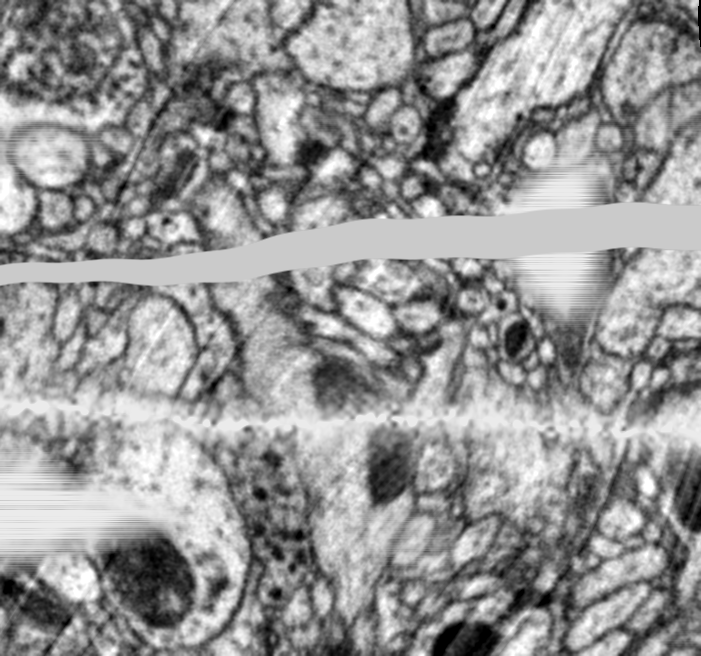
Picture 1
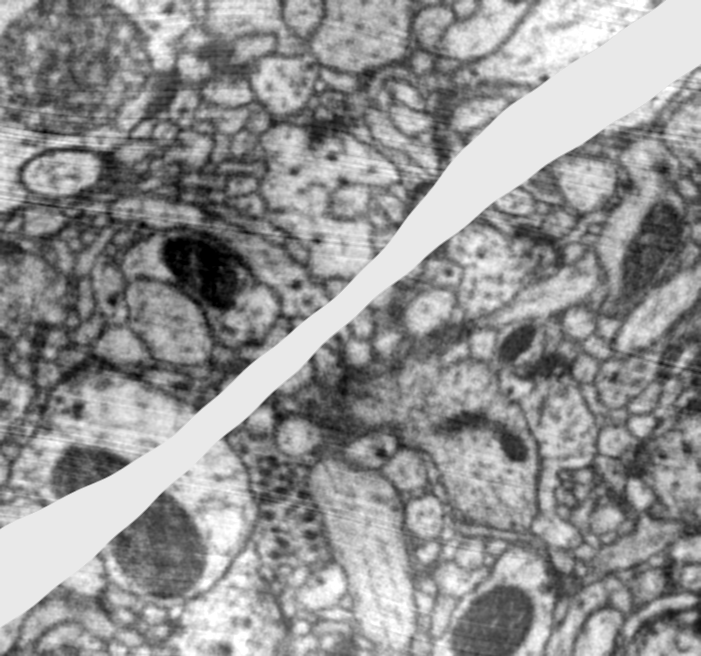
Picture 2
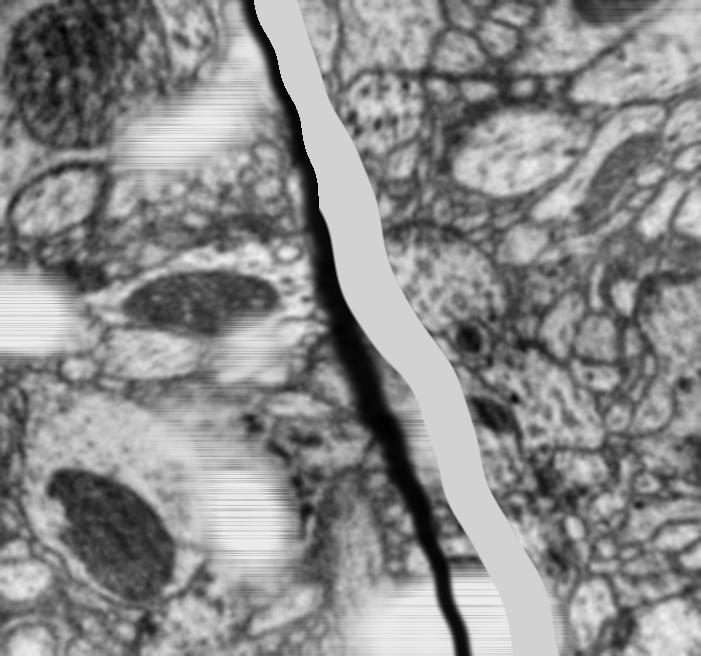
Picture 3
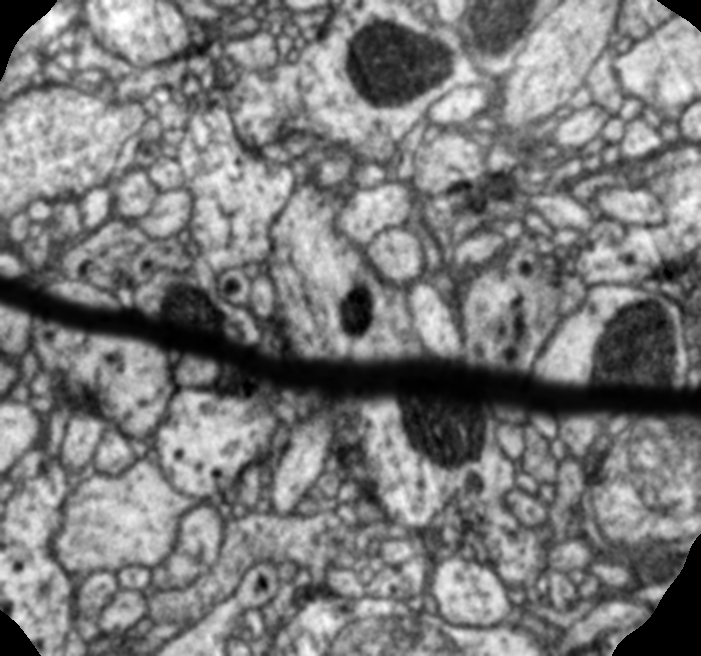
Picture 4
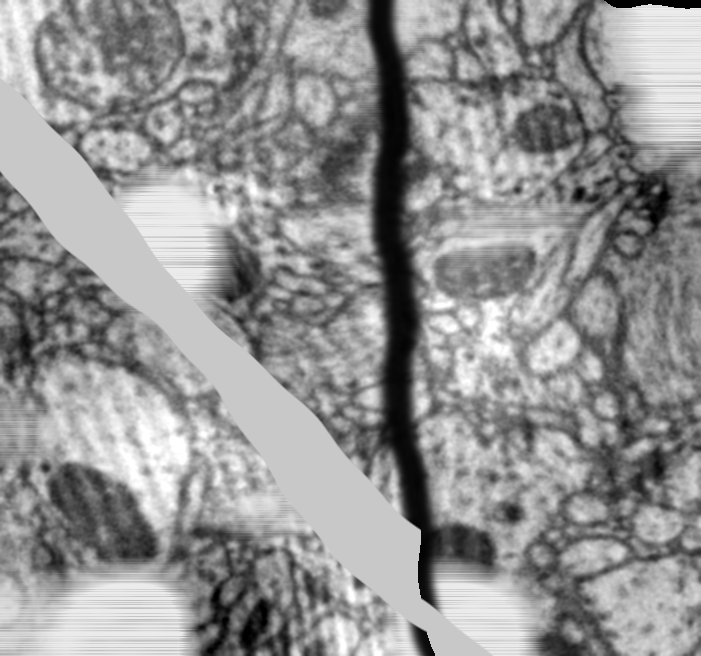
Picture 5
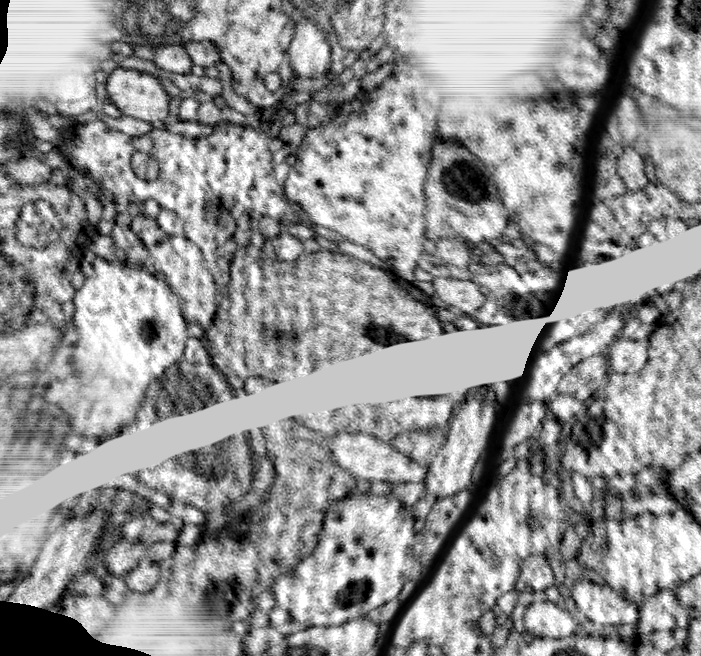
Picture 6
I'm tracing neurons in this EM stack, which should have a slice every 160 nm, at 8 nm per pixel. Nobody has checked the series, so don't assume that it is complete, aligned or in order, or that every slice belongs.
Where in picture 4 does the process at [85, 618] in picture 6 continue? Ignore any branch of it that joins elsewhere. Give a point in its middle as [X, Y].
[643, 207]

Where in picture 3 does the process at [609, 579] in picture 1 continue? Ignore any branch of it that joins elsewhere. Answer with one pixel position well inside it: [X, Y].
[647, 513]

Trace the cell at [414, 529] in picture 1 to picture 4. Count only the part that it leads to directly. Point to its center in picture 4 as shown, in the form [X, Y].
[364, 213]

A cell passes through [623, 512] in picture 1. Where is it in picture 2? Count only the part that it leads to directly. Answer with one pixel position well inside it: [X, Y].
[605, 519]

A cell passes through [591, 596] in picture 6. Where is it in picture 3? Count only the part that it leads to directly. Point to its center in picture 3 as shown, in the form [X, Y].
[676, 537]

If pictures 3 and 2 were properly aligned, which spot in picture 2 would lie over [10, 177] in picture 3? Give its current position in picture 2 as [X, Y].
[12, 157]

